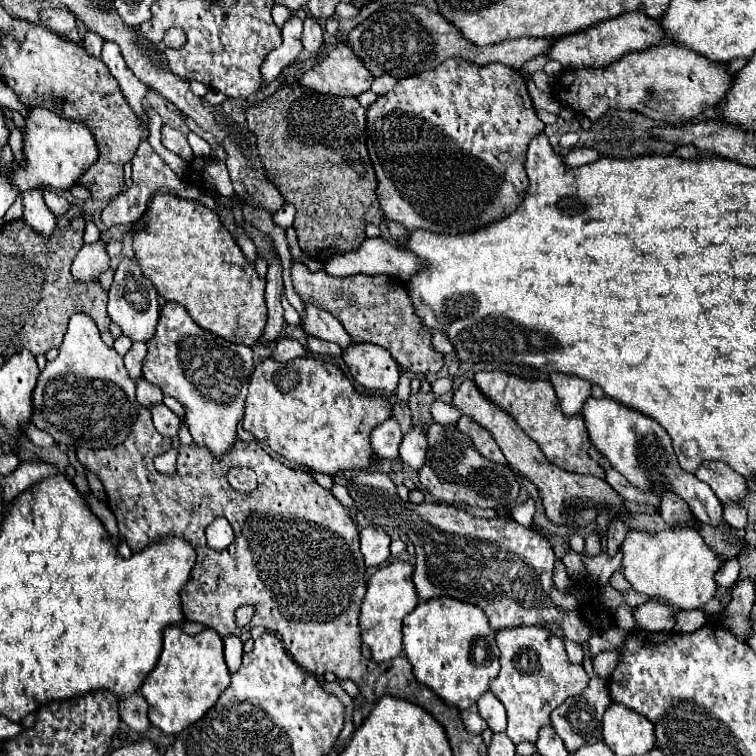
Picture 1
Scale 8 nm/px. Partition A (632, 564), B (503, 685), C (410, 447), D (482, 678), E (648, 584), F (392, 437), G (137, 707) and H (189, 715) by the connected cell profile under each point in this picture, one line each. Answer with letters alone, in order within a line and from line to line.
A E
B
C
D
F
G
H

